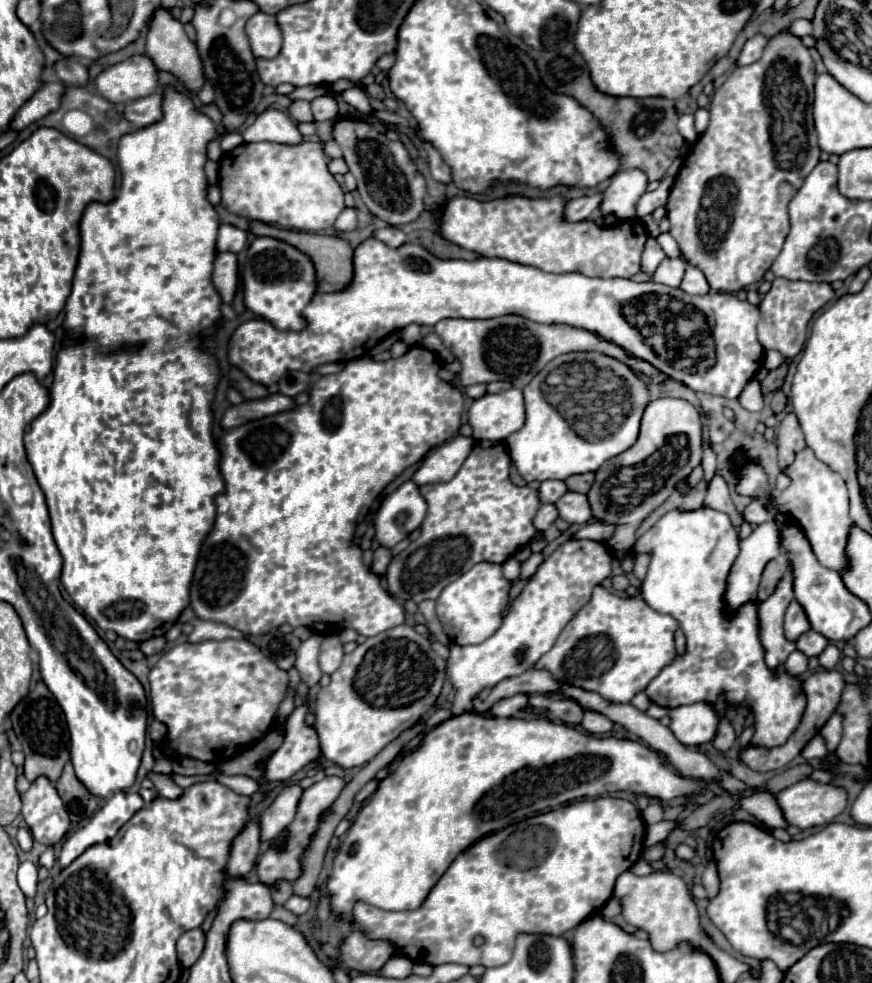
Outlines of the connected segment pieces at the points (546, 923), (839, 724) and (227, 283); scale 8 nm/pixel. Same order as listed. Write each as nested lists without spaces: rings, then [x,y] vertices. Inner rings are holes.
[[[613,797],[583,799],[509,825],[475,841],[469,849],[465,849],[467,853],[461,853],[449,865],[449,869],[435,883],[423,905],[415,911],[387,913],[363,901],[355,903],[349,931],[361,931],[369,939],[387,941],[395,947],[395,957],[405,955],[411,961],[427,963],[433,967],[443,963],[499,967],[511,959],[517,935],[563,935],[565,931],[577,927],[577,923],[581,923],[589,915],[597,913],[613,895],[617,875],[621,875],[621,871],[627,871],[641,857],[643,839],[645,825],[641,813],[633,803]],[[477,935],[485,937],[485,943],[481,947],[473,947],[473,939]]]
[[[841,715],[839,717],[831,717],[823,725],[823,729],[819,733],[823,735],[823,739],[827,743],[827,749],[829,751],[835,751],[837,745],[839,745],[839,741],[841,741],[841,733],[843,733],[843,717]]]
[[[217,253],[213,269],[213,285],[221,295],[223,303],[231,303],[237,289],[237,255]]]

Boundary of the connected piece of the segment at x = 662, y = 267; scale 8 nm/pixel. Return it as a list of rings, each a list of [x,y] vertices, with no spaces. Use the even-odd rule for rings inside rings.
[[[665,257],[659,263],[657,271],[653,273],[653,281],[669,285],[669,287],[679,287],[681,281],[683,281],[683,275],[685,275],[685,267],[687,267],[685,259],[669,259],[669,257]]]

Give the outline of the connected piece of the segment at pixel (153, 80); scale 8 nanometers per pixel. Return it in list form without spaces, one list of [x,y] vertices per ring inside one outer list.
[[[133,55],[99,73],[95,85],[107,101],[129,103],[155,93],[159,75],[155,63],[147,55]]]

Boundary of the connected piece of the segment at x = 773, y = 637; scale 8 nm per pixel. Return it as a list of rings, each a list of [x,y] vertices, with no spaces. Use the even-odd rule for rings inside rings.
[[[787,565],[783,579],[779,581],[773,595],[759,603],[759,627],[761,627],[761,641],[765,647],[765,663],[769,669],[781,665],[789,653],[793,653],[795,643],[785,637],[783,631],[783,617],[789,603],[795,599],[793,593],[793,569]]]

